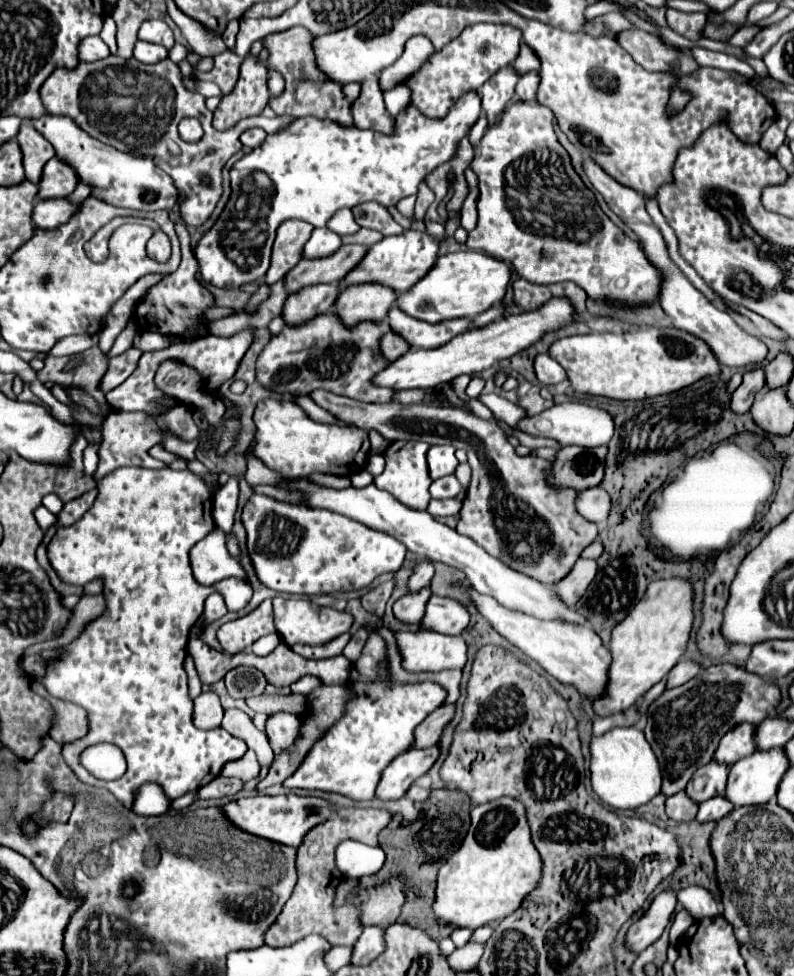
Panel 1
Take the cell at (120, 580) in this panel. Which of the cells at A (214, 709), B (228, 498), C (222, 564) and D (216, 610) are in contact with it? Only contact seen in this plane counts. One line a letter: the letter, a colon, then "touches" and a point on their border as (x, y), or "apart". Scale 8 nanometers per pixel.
A: touches (193, 722)
B: touches (211, 511)
C: touches (192, 569)
D: touches (205, 600)

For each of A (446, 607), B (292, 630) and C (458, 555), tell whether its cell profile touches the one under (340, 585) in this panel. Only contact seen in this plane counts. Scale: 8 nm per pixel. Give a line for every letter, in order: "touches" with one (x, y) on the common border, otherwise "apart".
A: apart
B: touches (296, 596)
C: touches (361, 523)

